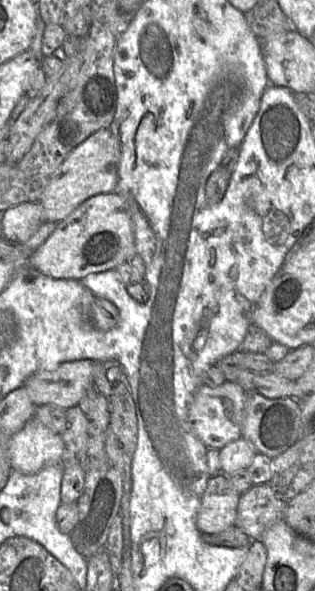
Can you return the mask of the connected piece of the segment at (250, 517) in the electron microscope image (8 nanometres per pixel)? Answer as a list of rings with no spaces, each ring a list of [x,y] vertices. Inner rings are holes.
[[[269,483],[254,485],[240,496],[235,526],[243,530],[251,540],[260,540],[272,524],[284,520],[286,503],[276,495]]]

